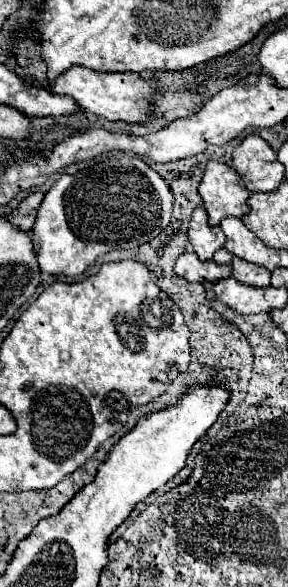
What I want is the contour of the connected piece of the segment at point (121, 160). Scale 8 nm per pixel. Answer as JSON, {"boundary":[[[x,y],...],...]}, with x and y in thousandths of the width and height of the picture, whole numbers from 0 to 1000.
{"boundary":[[[385,259],[358,266],[330,283],[274,290],[267,296],[212,296],[198,313],[156,330],[128,361],[122,385],[108,392],[122,409],[122,433],[156,467],[267,470],[288,467],[351,433],[413,422],[483,422],[552,402],[594,378],[601,330],[587,330],[580,310],[462,259]]]}

